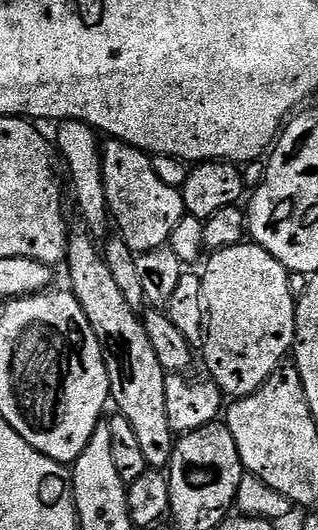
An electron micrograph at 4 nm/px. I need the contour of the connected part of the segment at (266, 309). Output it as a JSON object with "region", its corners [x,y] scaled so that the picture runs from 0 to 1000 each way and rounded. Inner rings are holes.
{"region":[[[767,457],[745,464],[720,464],[717,468],[664,475],[660,481],[648,485],[645,500],[648,498],[651,508],[632,513],[638,570],[645,575],[645,632],[632,643],[632,655],[638,655],[638,679],[651,685],[648,708],[676,719],[679,728],[701,738],[704,749],[748,751],[780,747],[805,740],[805,736],[884,692],[893,681],[899,681],[890,679],[899,672],[906,677],[906,674],[918,670],[928,653],[928,577],[934,572],[931,553],[925,549],[915,553],[918,523],[909,519],[903,504],[884,494],[871,494],[871,487],[858,487],[858,479],[846,479],[814,460],[799,457]]]}

